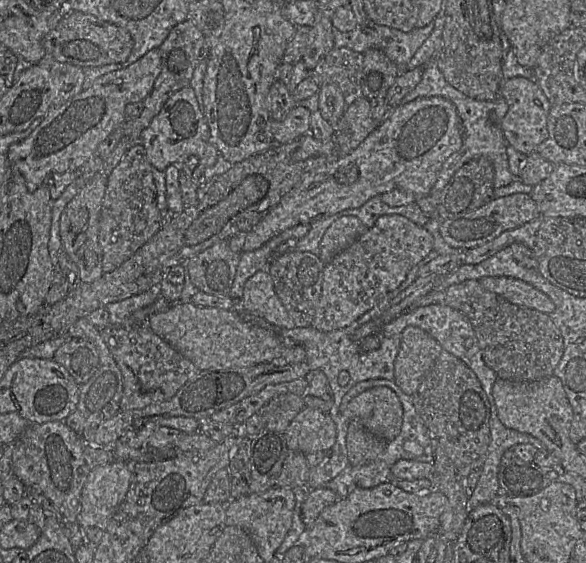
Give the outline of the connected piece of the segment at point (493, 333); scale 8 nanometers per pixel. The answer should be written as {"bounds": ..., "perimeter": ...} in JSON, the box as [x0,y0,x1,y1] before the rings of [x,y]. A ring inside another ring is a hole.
{"bounds":[405,280,563,381],"perimeter":[[[466,280],[445,289],[433,289],[413,301],[405,311],[431,304],[452,307],[469,319],[485,364],[498,378],[510,381],[535,381],[554,375],[563,355],[563,337],[546,313],[513,304],[484,289],[477,280]]]}

